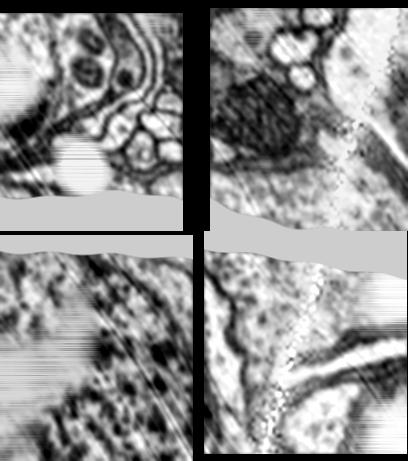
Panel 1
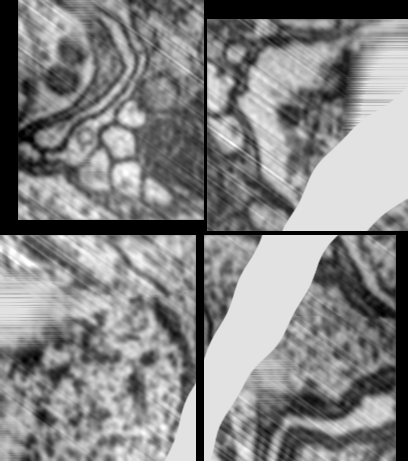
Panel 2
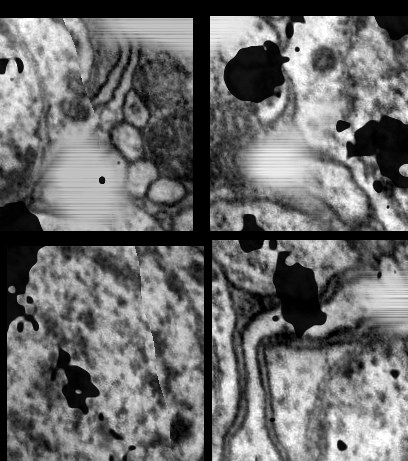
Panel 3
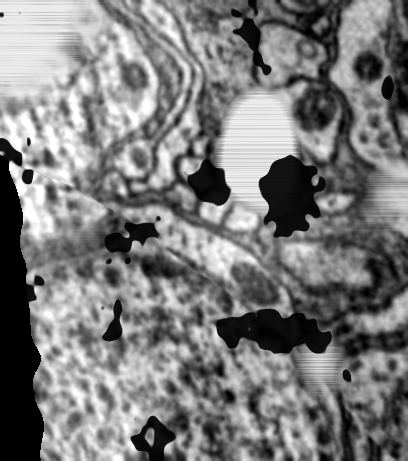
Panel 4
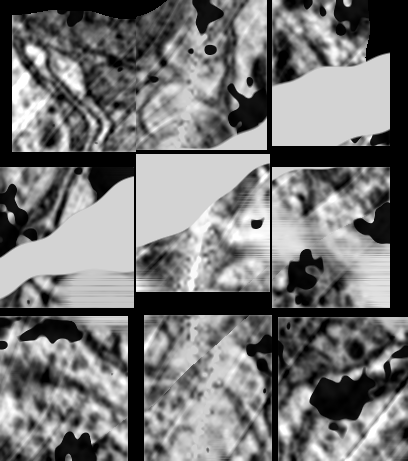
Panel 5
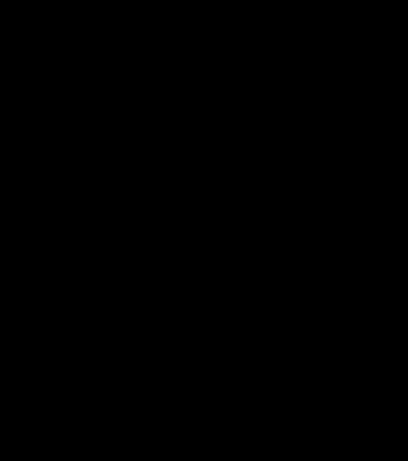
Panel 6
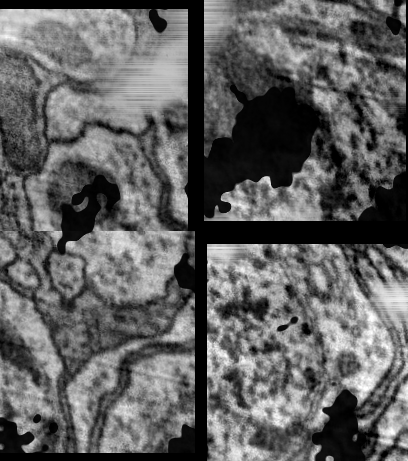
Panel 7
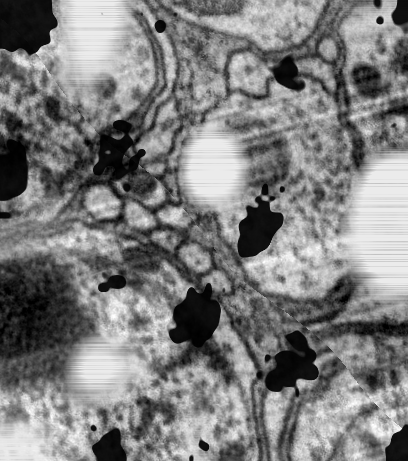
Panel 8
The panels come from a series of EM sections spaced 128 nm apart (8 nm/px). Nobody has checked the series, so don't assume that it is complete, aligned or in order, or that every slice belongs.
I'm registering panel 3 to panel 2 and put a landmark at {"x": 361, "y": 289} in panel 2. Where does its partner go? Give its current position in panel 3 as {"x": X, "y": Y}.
{"x": 376, "y": 213}

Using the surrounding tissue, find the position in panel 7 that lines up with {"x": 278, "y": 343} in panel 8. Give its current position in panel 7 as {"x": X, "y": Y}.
{"x": 81, "y": 343}

